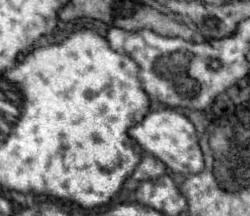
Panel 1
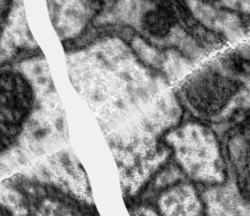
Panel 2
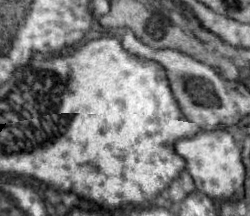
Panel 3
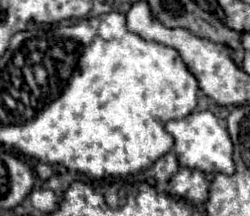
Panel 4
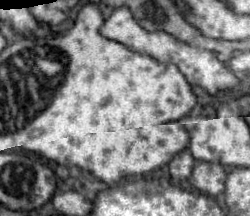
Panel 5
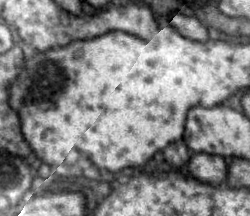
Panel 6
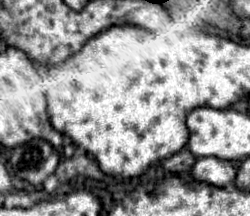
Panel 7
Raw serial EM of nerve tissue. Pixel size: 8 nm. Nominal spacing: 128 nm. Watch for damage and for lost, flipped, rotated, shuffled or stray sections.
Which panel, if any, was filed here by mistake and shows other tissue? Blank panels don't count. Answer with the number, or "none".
none

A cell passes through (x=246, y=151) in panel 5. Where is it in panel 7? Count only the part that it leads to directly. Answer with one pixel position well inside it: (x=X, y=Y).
(x=227, y=134)

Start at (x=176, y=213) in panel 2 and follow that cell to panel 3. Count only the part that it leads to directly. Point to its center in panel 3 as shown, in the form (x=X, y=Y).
(x=199, y=213)

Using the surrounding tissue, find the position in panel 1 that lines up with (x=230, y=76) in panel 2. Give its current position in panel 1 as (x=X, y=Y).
(x=210, y=59)

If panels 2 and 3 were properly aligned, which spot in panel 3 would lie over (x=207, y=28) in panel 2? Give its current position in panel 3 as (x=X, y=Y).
(x=210, y=37)

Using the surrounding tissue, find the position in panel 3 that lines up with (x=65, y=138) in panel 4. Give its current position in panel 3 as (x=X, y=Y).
(x=84, y=160)

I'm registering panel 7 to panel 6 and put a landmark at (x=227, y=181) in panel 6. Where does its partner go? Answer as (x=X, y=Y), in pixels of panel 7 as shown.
(x=228, y=186)

